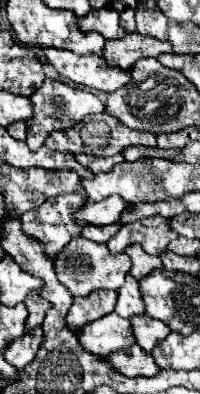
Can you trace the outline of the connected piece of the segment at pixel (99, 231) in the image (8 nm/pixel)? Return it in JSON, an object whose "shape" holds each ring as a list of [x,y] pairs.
{"shape":[[[87,224],[81,230],[81,234],[93,242],[107,242],[111,238],[111,232],[105,226],[91,226],[91,224]]]}

